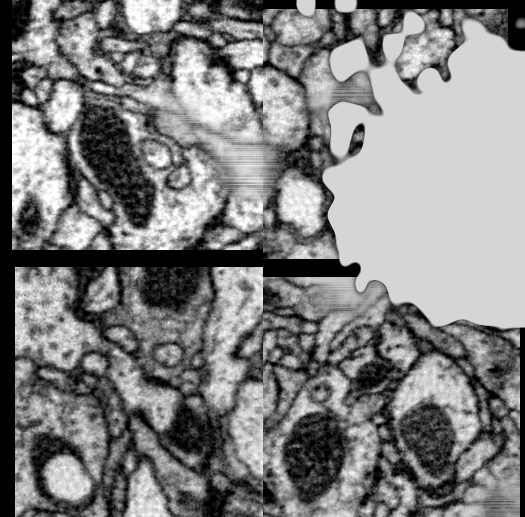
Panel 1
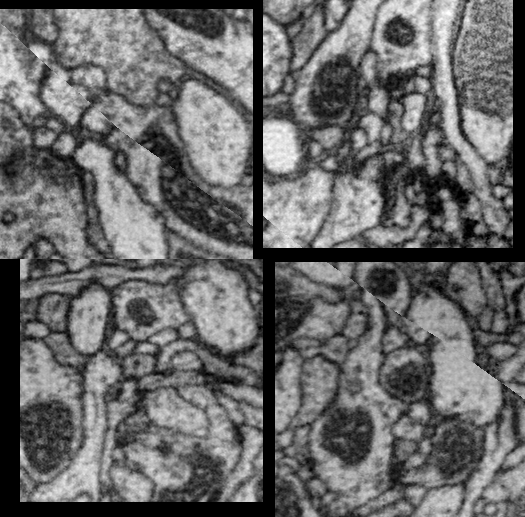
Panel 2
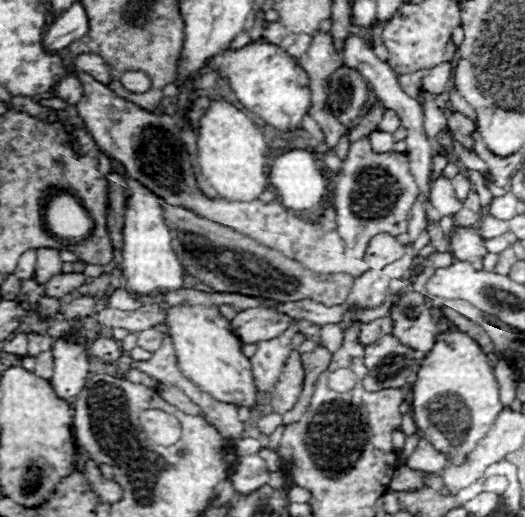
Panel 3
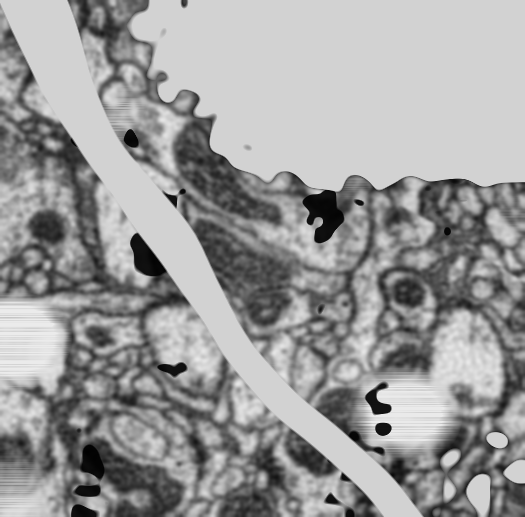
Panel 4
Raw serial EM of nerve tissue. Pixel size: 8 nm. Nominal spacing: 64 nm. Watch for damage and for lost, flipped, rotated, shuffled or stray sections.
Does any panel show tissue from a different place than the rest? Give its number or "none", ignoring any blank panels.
none

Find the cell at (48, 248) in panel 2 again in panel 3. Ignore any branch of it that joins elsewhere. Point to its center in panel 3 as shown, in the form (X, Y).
(49, 264)

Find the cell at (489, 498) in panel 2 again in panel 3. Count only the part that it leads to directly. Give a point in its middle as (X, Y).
(497, 485)

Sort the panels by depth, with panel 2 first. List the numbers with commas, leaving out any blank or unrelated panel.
2, 4, 3, 1

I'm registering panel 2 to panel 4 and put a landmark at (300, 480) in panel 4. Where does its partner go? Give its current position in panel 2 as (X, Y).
(331, 477)

